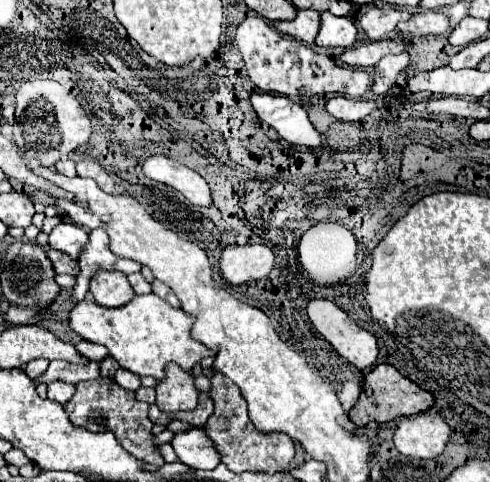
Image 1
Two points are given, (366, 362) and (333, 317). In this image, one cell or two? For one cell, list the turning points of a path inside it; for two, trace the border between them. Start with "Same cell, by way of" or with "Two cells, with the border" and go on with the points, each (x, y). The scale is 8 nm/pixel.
Same cell, by way of (354, 340)

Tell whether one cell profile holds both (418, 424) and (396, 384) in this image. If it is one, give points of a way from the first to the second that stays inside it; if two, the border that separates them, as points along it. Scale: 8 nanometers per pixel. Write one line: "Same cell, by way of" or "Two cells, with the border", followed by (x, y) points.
Two cells, with the border (403, 417), (418, 414)

